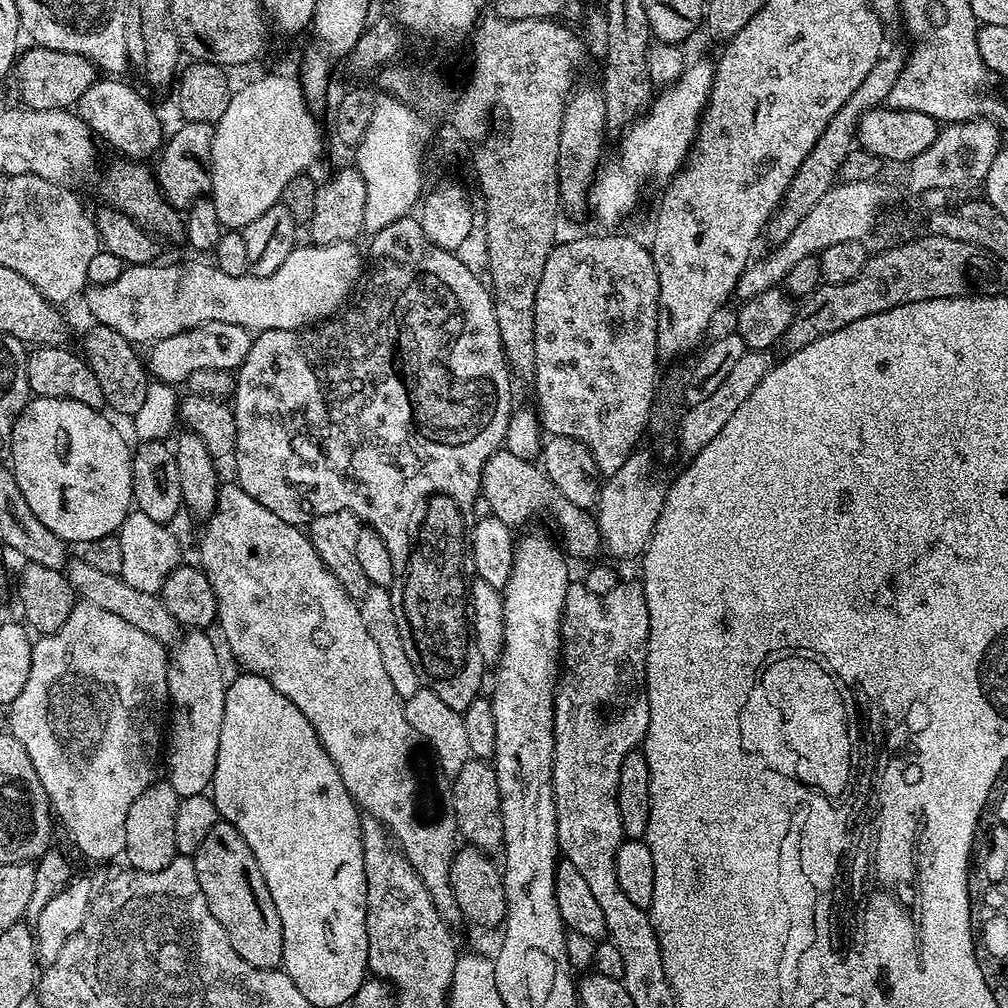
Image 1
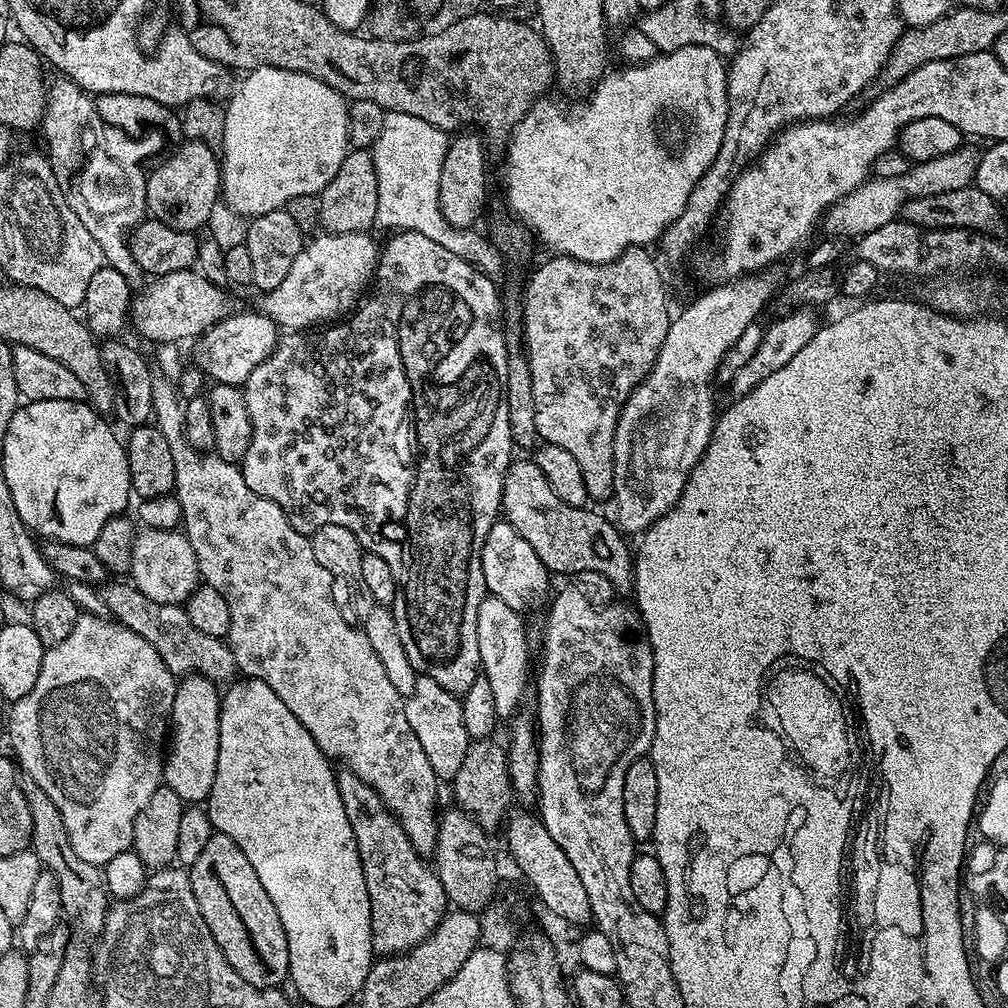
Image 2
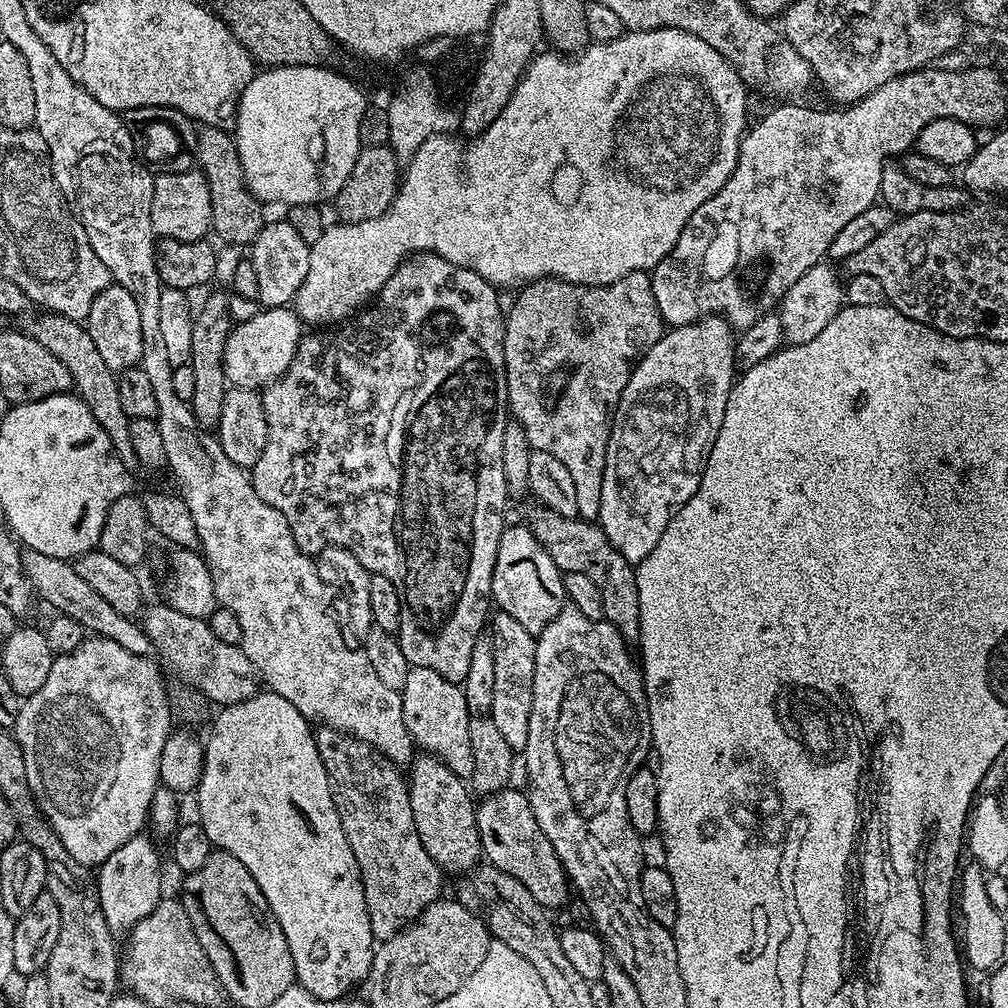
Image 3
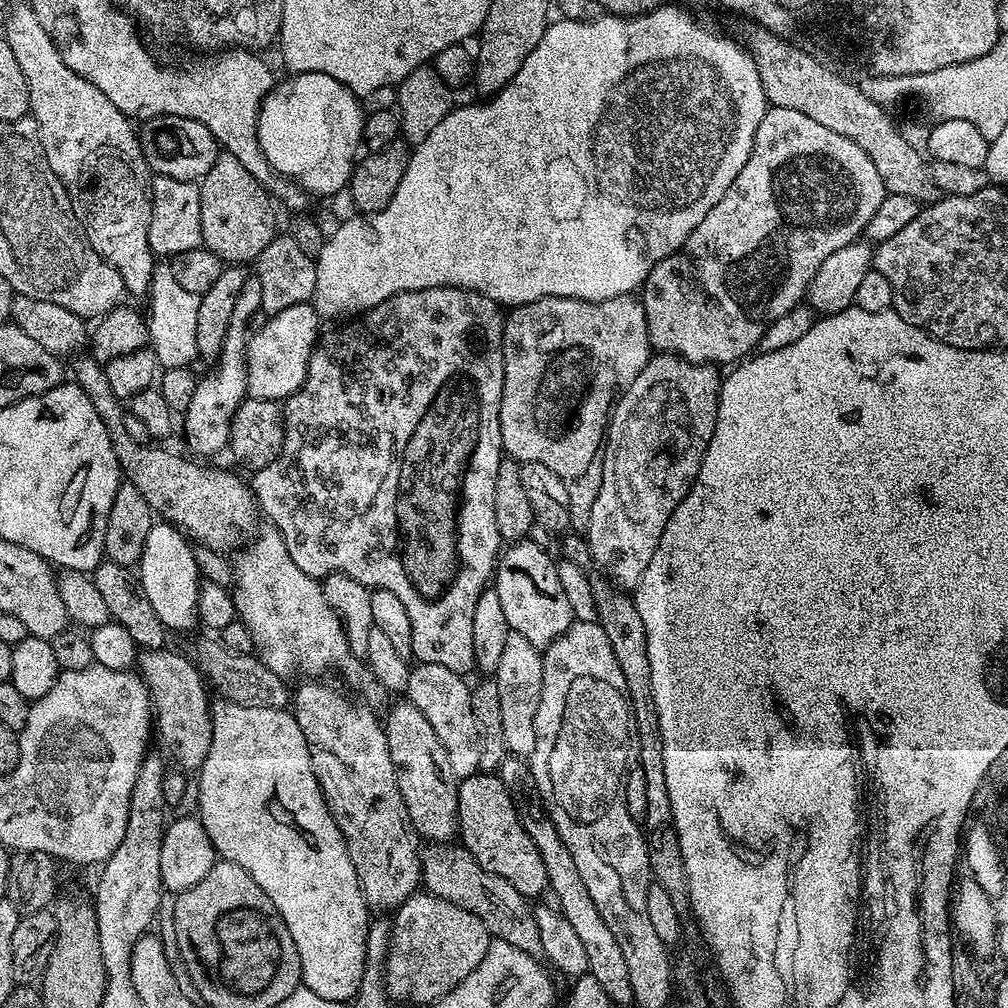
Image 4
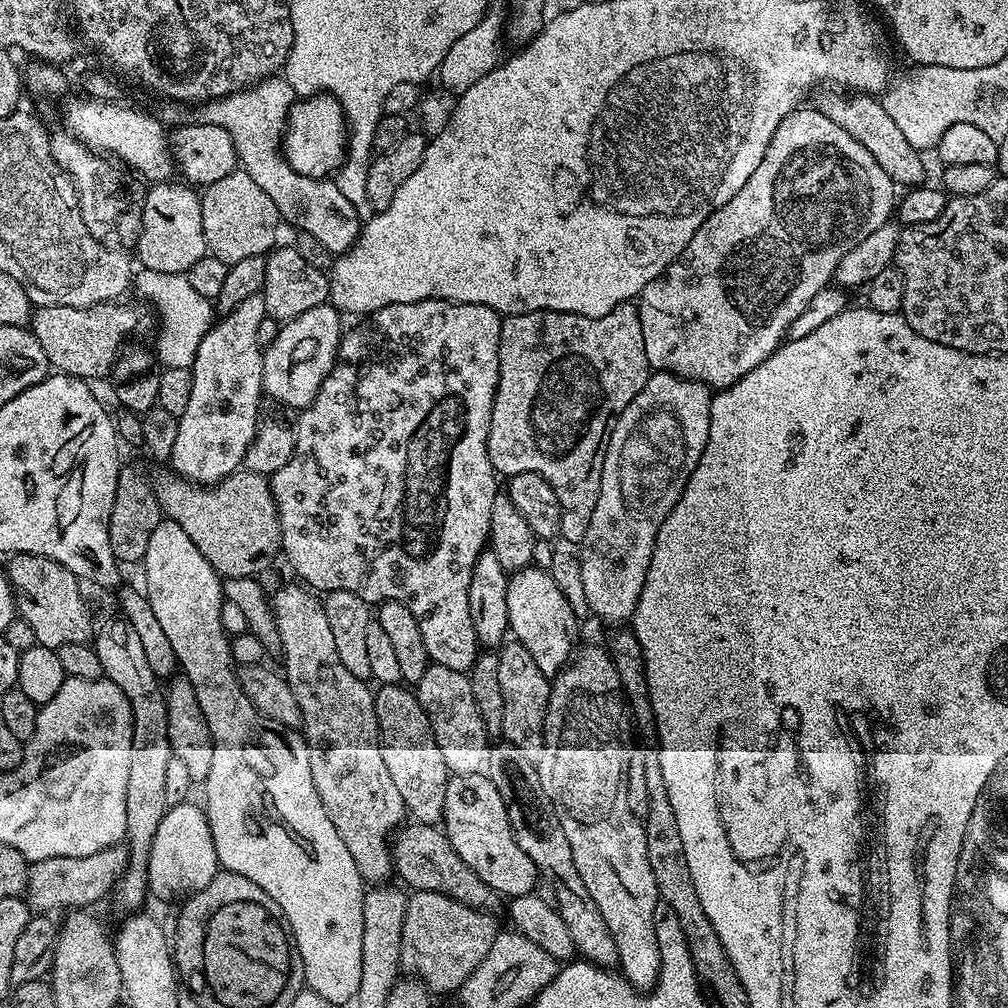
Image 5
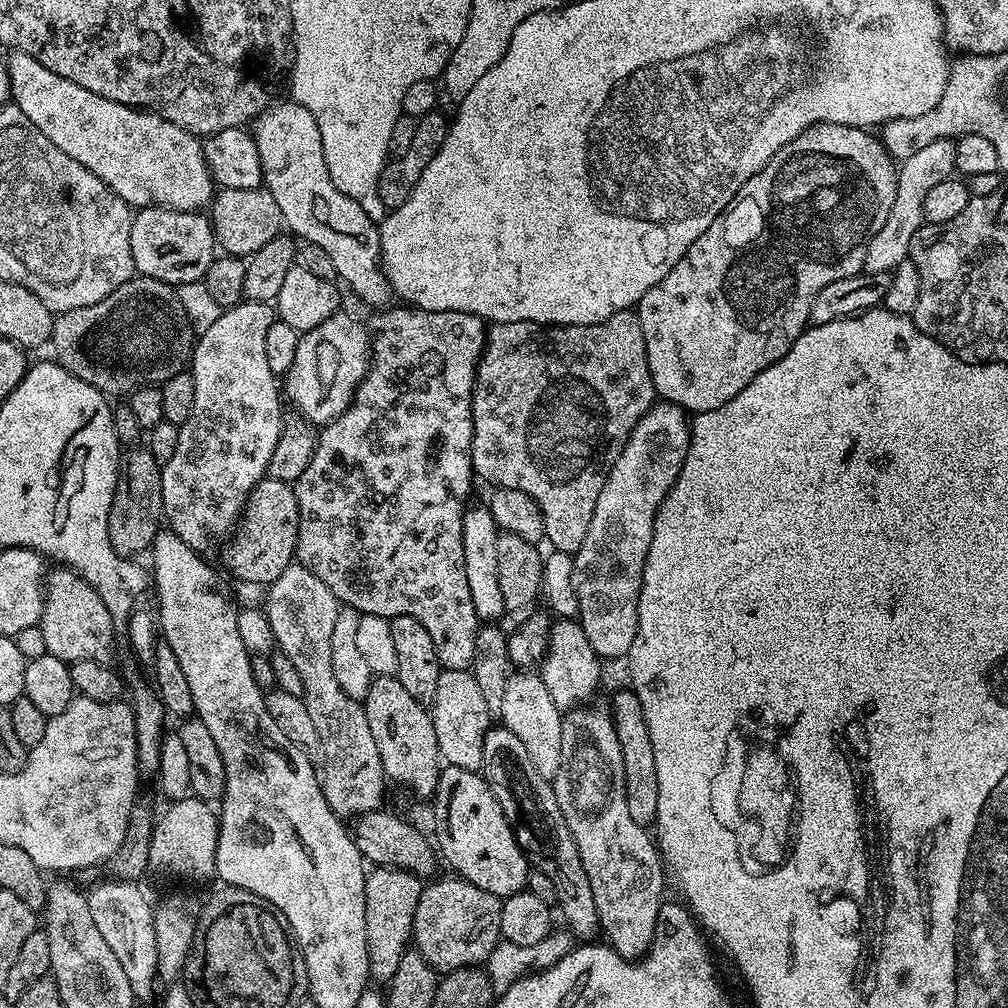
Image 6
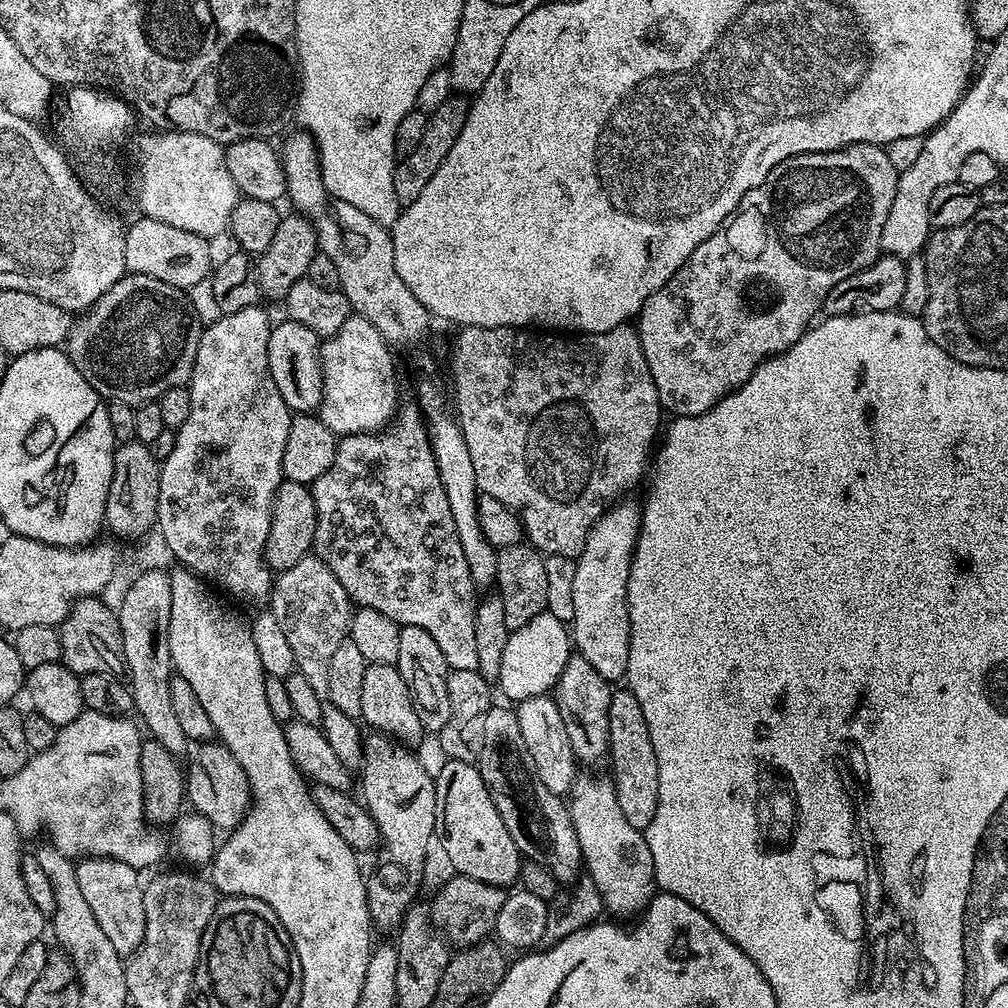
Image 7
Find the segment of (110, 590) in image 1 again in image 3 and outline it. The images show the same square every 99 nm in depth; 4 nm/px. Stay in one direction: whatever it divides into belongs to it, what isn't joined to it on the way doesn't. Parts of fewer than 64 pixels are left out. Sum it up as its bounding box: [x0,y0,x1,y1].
[142,602,260,706]

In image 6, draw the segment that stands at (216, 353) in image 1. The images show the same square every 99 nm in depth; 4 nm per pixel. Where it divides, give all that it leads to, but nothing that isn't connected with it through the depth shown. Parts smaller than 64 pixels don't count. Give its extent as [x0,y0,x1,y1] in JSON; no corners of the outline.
[282,310,372,426]

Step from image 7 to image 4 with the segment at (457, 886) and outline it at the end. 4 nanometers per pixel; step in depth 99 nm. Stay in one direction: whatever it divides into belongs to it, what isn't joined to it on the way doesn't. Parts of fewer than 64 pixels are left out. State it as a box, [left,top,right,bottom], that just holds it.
[384,890,490,1005]

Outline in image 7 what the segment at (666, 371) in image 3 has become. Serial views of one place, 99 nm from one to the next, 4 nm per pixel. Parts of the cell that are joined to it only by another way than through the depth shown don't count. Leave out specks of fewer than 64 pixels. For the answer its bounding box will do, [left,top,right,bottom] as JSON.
[570,502,641,682]

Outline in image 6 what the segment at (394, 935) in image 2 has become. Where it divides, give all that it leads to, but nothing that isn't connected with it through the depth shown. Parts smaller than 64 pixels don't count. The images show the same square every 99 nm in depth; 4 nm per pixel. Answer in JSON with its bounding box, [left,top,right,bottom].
[262,562,386,818]

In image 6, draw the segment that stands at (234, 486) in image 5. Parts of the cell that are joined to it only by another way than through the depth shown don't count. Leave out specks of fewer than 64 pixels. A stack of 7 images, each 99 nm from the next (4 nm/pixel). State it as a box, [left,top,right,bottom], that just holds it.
[224,480,299,584]

